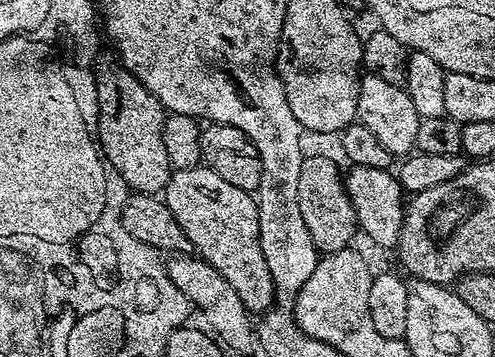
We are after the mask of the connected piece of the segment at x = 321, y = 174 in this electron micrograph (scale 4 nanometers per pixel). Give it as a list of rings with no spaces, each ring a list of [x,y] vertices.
[[[308,154],[301,165],[301,173],[295,186],[295,202],[305,225],[309,228],[309,237],[313,237],[320,252],[342,251],[354,235],[357,235],[355,210],[347,192],[344,172],[327,155]]]

